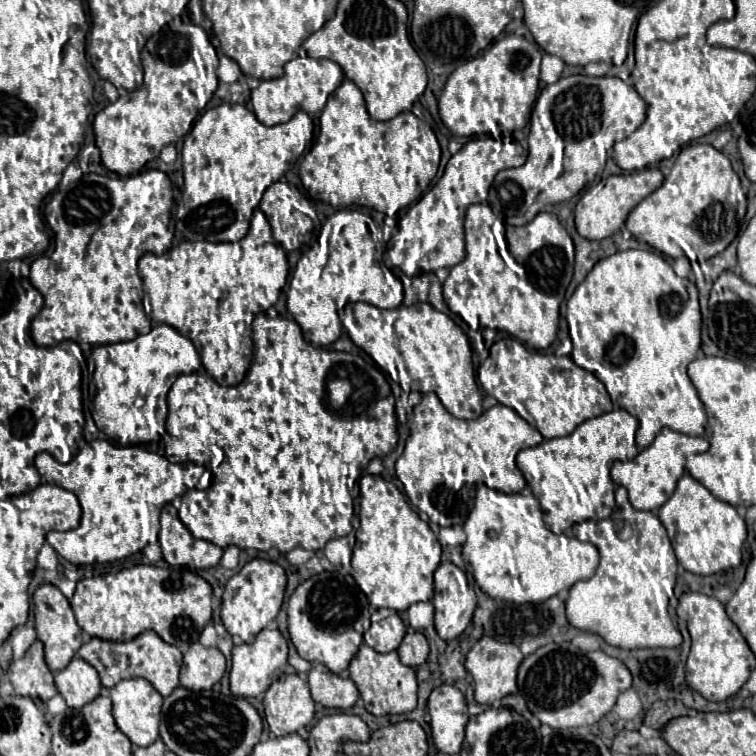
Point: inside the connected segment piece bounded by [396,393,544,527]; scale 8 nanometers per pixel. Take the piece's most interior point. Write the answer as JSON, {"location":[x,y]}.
{"location":[442,462]}

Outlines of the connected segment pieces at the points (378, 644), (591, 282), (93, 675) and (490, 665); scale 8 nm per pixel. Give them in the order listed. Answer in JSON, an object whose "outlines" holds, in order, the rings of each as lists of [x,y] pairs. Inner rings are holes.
{"outlines":[[[[392,613],[386,619],[372,623],[372,627],[364,635],[366,637],[364,642],[372,649],[376,649],[378,653],[390,653],[398,649],[400,641],[404,639],[404,633],[406,633],[406,627],[402,619],[396,613]]],[[[642,249],[614,253],[594,265],[567,302],[566,321],[573,344],[570,357],[578,367],[594,373],[606,385],[614,409],[626,409],[638,419],[638,447],[648,447],[662,427],[686,435],[702,435],[706,429],[704,405],[686,373],[688,363],[701,356],[702,317],[698,290],[688,282],[686,291],[686,281],[678,277],[668,263],[658,261],[658,257],[658,253]],[[658,289],[666,293],[668,299],[666,305],[662,305],[662,317],[658,313]]],[[[78,655],[70,661],[66,669],[58,671],[54,679],[56,679],[58,693],[72,709],[84,707],[86,703],[94,701],[102,691],[98,671]]],[[[482,637],[468,653],[466,657],[466,669],[474,677],[474,689],[476,689],[476,701],[480,705],[492,705],[496,699],[502,699],[506,695],[512,695],[518,691],[516,687],[516,673],[518,665],[522,663],[524,655],[520,649],[512,643],[500,643],[492,637]]]]}

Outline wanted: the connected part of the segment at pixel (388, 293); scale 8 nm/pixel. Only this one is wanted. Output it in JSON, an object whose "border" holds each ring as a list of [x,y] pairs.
{"border":[[[349,208],[335,212],[312,233],[286,292],[287,310],[310,343],[326,347],[340,337],[339,311],[348,303],[370,303],[380,309],[393,309],[402,304],[403,286],[383,262],[386,247],[381,236],[381,227],[370,215]]]}

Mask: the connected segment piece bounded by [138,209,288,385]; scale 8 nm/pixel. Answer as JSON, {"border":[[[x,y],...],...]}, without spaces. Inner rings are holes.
{"border":[[[260,209],[254,211],[250,231],[246,237],[238,242],[209,242],[209,241],[182,241],[180,245],[172,247],[164,255],[146,253],[138,261],[138,273],[142,277],[144,289],[148,291],[152,313],[150,319],[154,323],[170,323],[170,327],[178,327],[182,335],[186,335],[194,347],[202,355],[202,365],[206,367],[208,375],[220,385],[238,385],[252,363],[251,324],[256,313],[270,309],[286,285],[288,279],[288,261],[286,251],[278,243],[270,243],[272,229],[268,219]]]}

